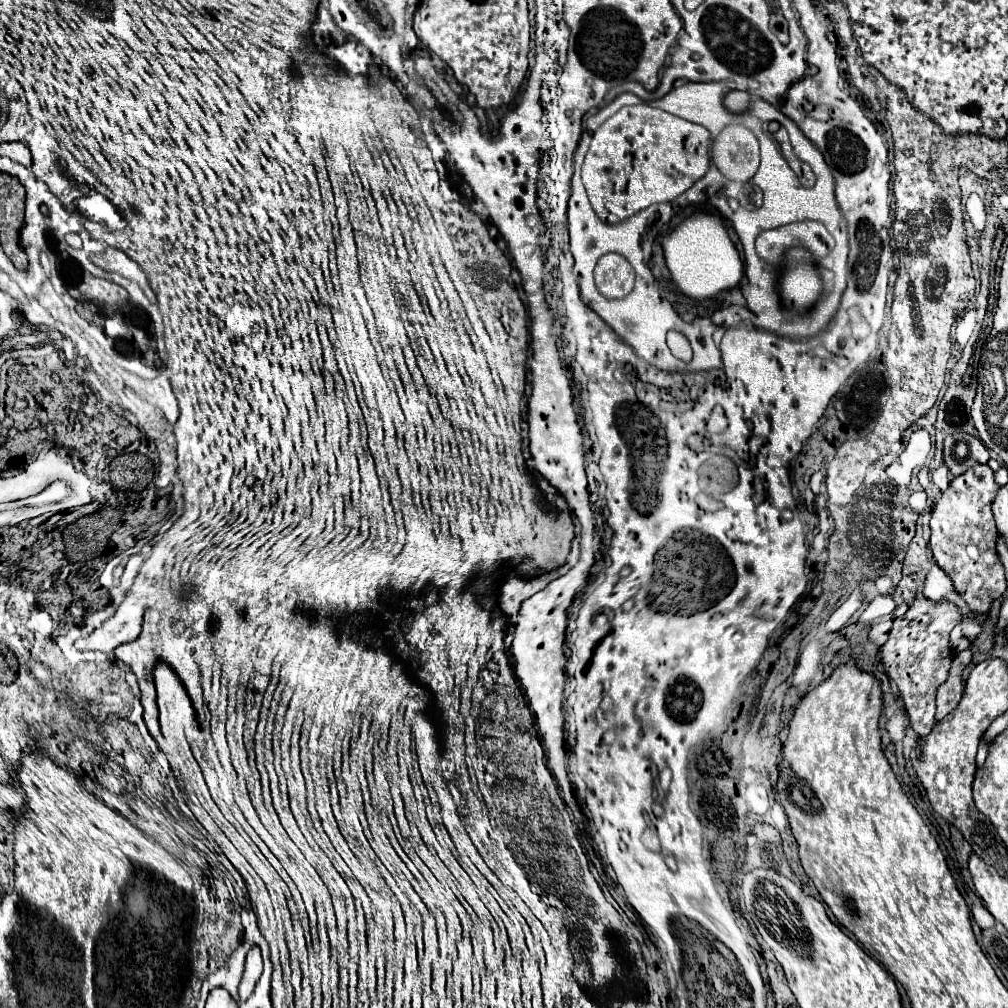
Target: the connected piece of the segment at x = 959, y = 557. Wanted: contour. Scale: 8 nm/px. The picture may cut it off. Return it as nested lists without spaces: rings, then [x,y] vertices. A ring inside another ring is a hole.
[[[975,465],[951,481],[951,485],[947,487],[947,491],[943,491],[941,499],[935,503],[935,507],[931,511],[929,547],[933,551],[933,557],[935,557],[937,565],[951,577],[955,589],[961,593],[961,597],[967,601],[967,605],[971,607],[973,613],[987,613],[991,601],[1001,597],[1007,591],[1005,571],[1003,571],[1003,565],[1001,565],[997,549],[995,549],[997,537],[999,537],[997,527],[995,527],[995,519],[991,513],[991,497],[995,497],[995,489],[999,489],[999,485],[993,481],[991,467],[989,465]]]

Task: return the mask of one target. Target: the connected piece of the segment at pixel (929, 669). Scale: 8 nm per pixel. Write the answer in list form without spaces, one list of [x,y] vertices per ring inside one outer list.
[[[919,597],[913,601],[905,615],[893,619],[889,641],[881,647],[885,673],[891,681],[895,681],[903,705],[911,717],[911,727],[921,737],[925,737],[935,725],[935,693],[937,687],[945,681],[949,665],[953,661],[949,633],[959,621],[961,613],[955,603]]]

